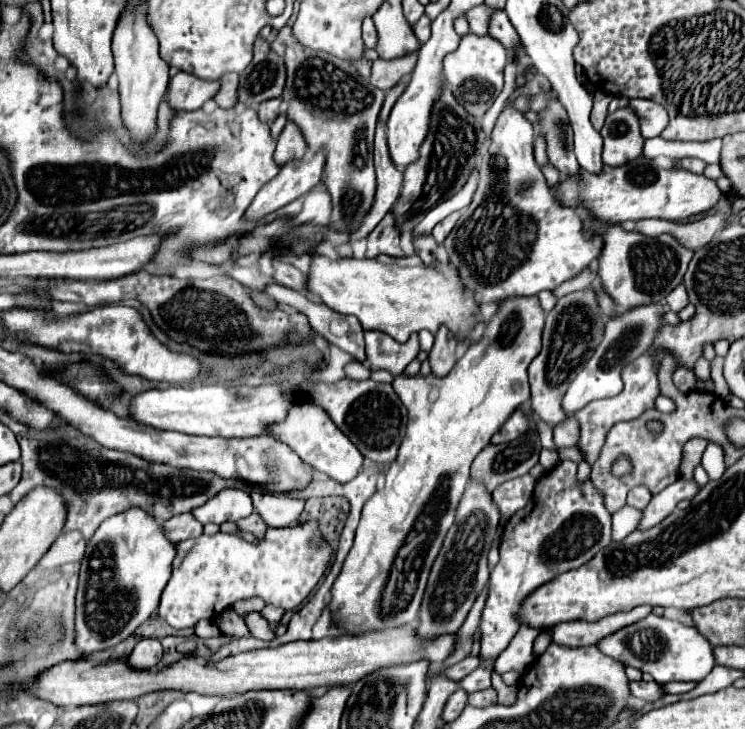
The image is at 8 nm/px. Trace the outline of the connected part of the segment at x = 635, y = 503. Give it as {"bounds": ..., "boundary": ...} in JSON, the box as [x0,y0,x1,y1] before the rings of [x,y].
{"bounds":[627,487,651,509],"boundary":[[[635,487],[627,495],[627,505],[635,507],[635,509],[645,509],[649,505],[649,501],[651,501],[651,493],[647,487]]]}

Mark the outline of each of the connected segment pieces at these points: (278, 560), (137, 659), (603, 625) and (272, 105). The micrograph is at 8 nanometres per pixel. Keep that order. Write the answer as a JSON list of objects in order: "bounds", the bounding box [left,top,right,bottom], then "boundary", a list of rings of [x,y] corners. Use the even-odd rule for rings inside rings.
[{"bounds":[159,521,333,629],"boundary":[[[307,521],[303,525],[293,525],[293,527],[267,527],[265,537],[257,539],[257,543],[249,543],[237,533],[221,533],[221,531],[211,537],[201,535],[193,539],[187,555],[181,561],[177,559],[173,561],[173,575],[167,587],[163,589],[159,617],[163,617],[175,629],[193,629],[201,619],[217,619],[225,609],[233,607],[235,601],[249,597],[261,597],[267,605],[275,607],[281,605],[287,611],[297,609],[315,589],[315,585],[319,583],[319,579],[323,577],[325,569],[331,563],[331,553],[333,553],[331,547],[311,545],[315,527],[317,527],[315,521]]]},{"bounds":[129,637,163,669],"boundary":[[[145,637],[135,645],[133,653],[129,655],[129,665],[137,669],[153,669],[161,661],[161,657],[163,657],[161,643],[153,637]]]},{"bounds":[553,607,651,647],"boundary":[[[635,607],[633,611],[627,613],[617,613],[617,615],[607,615],[605,619],[599,621],[569,621],[569,623],[559,623],[553,627],[553,641],[569,647],[581,647],[581,645],[597,645],[603,637],[637,623],[645,619],[651,613],[651,607]]]},{"bounds":[259,97,281,123],"boundary":[[[281,97],[275,99],[267,99],[259,105],[259,119],[265,123],[271,123],[277,119],[277,115],[281,113]]]}]

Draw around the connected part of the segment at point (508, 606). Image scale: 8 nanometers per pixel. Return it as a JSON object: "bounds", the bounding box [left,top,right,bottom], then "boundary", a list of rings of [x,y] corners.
{"bounds":[461,461,611,693],"boundary":[[[563,461],[557,469],[545,473],[537,481],[535,495],[527,507],[517,511],[505,525],[499,545],[501,559],[491,571],[489,597],[481,615],[481,663],[475,671],[461,679],[461,687],[469,693],[489,689],[495,660],[521,627],[519,611],[523,601],[543,583],[593,559],[593,555],[597,555],[597,551],[609,543],[611,513],[605,509],[601,493],[591,487],[591,481],[577,483],[577,463]]]}

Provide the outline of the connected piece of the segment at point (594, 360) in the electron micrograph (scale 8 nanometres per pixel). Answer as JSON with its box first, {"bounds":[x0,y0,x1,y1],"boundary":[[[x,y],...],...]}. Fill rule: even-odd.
{"bounds":[563,303,661,417],"boundary":[[[653,303],[649,307],[637,307],[633,311],[625,311],[613,319],[607,321],[605,325],[605,339],[597,347],[595,355],[589,359],[585,369],[577,375],[577,379],[569,385],[567,395],[563,397],[563,411],[567,417],[573,415],[573,411],[583,409],[587,403],[601,399],[601,397],[611,397],[617,395],[623,387],[621,383],[621,367],[625,363],[637,359],[637,355],[643,355],[653,343],[653,335],[657,333],[657,327],[661,325],[661,313],[659,313],[659,303]]]}

